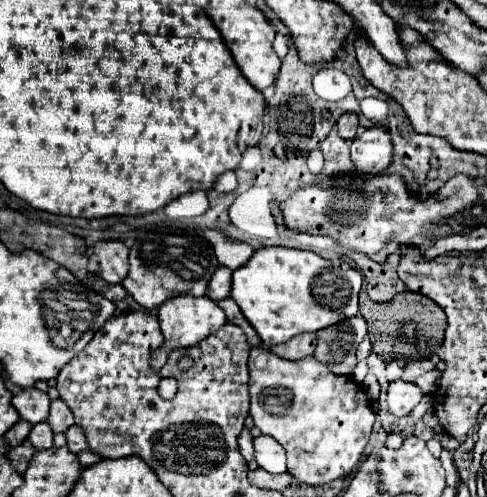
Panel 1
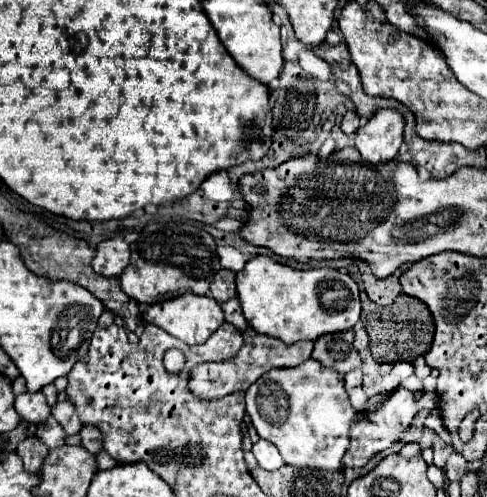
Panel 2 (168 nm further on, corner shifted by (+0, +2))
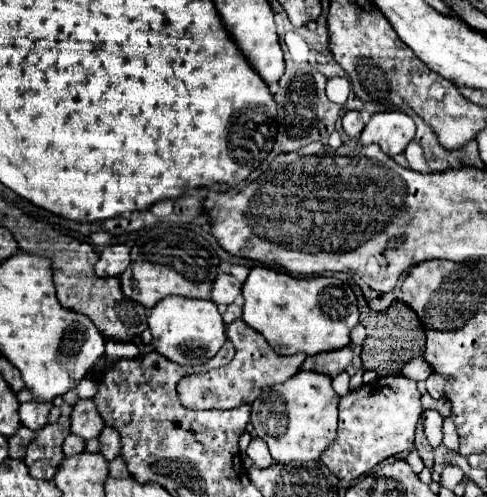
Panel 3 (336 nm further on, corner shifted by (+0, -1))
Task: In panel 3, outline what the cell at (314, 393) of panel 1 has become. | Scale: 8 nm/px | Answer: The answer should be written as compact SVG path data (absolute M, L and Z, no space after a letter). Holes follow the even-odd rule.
M298 372L284 384L266 388L254 400L250 422L262 438L276 462L309 462L318 460L326 446L336 438L338 426L338 394L330 378L318 372Z

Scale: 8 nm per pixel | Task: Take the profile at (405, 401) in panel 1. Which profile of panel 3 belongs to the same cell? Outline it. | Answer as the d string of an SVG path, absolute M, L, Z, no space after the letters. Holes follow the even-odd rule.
M382 376L370 384L364 384L358 390L350 390L346 396L340 396L338 412L338 436L332 446L324 450L324 456L320 456L322 464L336 474L342 480L354 480L360 478L362 474L370 472L376 464L382 460L398 454L398 452L412 452L414 450L414 430L416 422L422 414L422 402L420 402L420 392L416 388L416 382L406 378L406 376Z

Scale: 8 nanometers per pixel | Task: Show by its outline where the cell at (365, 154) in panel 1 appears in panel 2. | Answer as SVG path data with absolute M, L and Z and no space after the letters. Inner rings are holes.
M380 109L356 131L356 149L368 163L392 161L402 145L404 119L396 109Z

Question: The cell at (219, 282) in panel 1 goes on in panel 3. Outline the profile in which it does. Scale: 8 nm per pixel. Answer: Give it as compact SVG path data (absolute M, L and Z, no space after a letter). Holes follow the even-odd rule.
M220 274L214 282L210 300L216 302L218 306L228 306L236 300L236 296L242 292L242 282L238 282L234 276L230 274Z

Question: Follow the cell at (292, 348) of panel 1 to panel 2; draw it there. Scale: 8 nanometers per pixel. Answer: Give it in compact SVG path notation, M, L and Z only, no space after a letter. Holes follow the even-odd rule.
M248 329L244 333L244 347L238 351L238 355L230 361L222 363L208 363L198 365L190 371L190 389L200 399L218 399L234 391L246 391L252 381L256 381L262 373L266 373L272 367L296 367L302 361L310 357L314 349L314 341L298 341L296 345L284 345L284 341L278 341L274 337L266 337L256 333L254 329Z

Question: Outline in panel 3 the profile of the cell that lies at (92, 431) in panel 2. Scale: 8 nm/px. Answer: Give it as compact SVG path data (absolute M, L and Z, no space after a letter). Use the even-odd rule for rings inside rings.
M106 426L106 428L102 430L102 434L98 436L98 440L100 440L100 444L102 444L102 454L106 456L108 462L120 456L120 434L118 434L114 428Z

